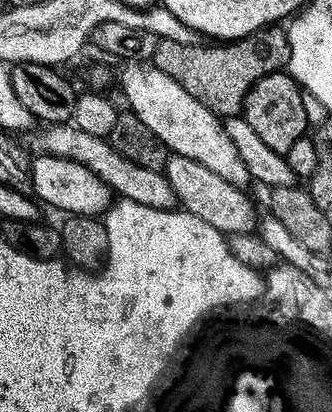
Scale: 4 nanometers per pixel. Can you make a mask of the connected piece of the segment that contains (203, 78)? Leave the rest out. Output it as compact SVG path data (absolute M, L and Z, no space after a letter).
M268 26L240 40L211 42L208 43L208 48L205 44L203 42L186 44L185 42L160 40L150 63L157 70L161 70L161 74L169 74L169 78L173 78L173 82L177 82L177 86L181 86L181 90L185 90L191 97L197 98L197 102L201 102L201 106L205 106L220 118L238 117L242 113L243 103L251 87L269 74L284 71L291 53L287 29L283 26Z

